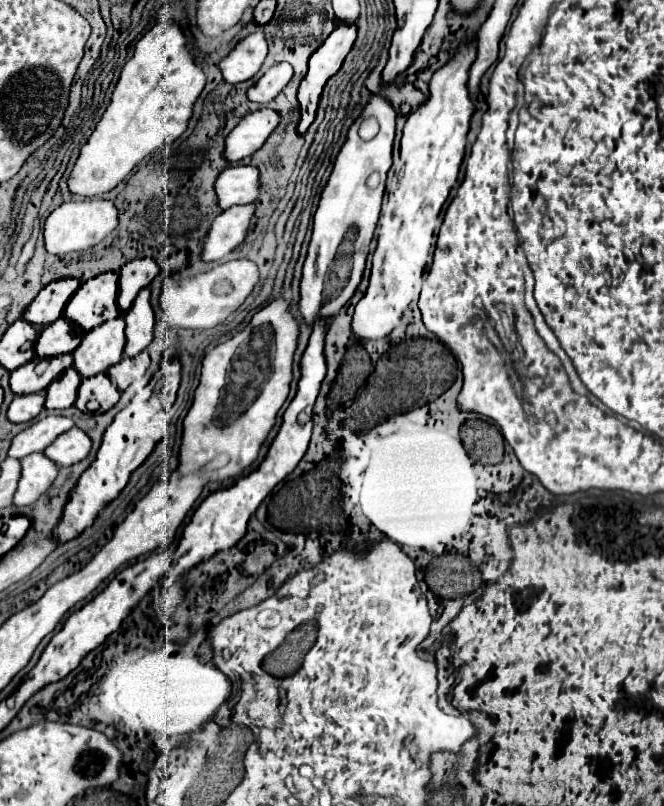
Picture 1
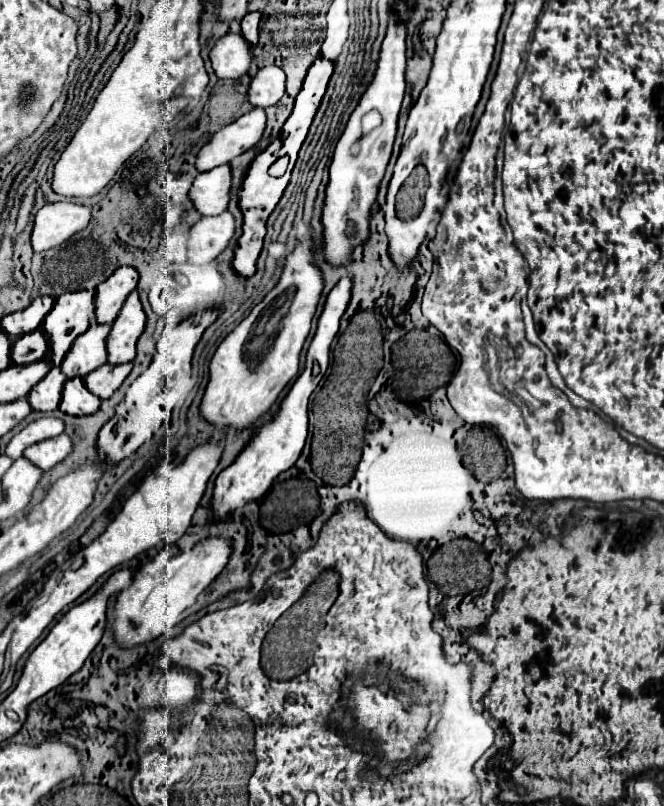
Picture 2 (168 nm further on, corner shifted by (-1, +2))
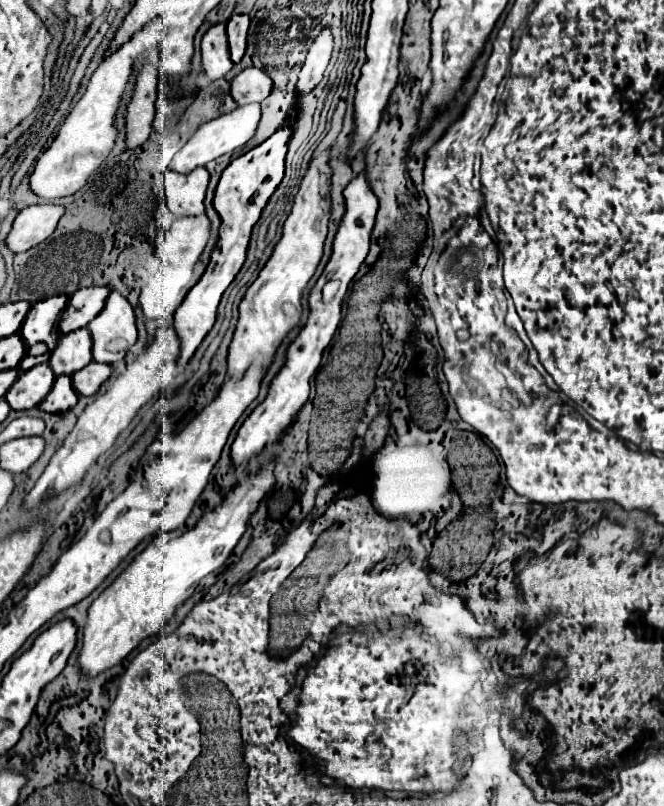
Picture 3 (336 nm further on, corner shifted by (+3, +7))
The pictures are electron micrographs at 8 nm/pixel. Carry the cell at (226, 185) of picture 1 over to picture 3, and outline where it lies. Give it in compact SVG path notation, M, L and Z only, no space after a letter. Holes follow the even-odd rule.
M199 167L187 175L167 171L165 173L167 209L177 217L203 215L207 185L209 185L209 173L205 167Z

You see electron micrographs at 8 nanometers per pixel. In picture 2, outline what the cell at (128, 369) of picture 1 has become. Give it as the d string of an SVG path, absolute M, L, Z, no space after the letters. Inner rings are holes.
M133 362L127 364L105 364L103 368L87 374L83 380L87 384L89 390L93 390L99 398L111 398L115 394L115 390L123 384L123 380L129 376L129 372L133 370Z

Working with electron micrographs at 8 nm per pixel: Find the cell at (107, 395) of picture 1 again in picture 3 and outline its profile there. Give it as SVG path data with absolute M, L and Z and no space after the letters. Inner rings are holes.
M67 375L55 377L55 385L51 387L51 393L39 403L39 409L49 413L63 413L69 411L77 403L77 393L71 389L71 379Z

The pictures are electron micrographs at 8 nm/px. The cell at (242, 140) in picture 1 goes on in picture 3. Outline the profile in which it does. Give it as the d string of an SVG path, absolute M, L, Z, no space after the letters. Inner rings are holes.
M251 103L251 105L237 107L231 113L223 113L221 117L203 123L191 135L191 139L177 151L177 155L169 163L169 169L177 171L177 173L191 173L197 167L203 167L205 163L209 163L209 161L213 161L213 159L217 159L217 157L221 157L225 153L233 153L235 149L243 147L253 137L255 129L257 129L257 123L259 123L259 117L261 117L259 109L261 109L259 103Z

